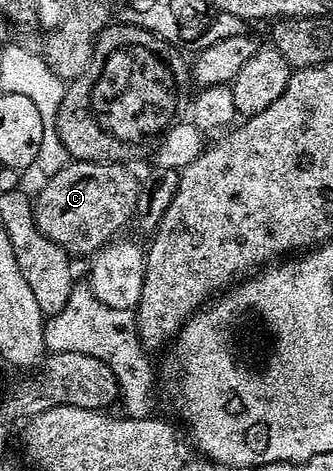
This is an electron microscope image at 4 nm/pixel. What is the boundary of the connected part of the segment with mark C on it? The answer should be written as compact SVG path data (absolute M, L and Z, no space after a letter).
M95 160L66 164L44 181L46 184L42 186L41 193L35 196L33 216L37 228L65 249L70 257L89 258L100 252L132 216L134 219L143 196L143 192L137 189L136 178L125 168L128 167L121 162Z

